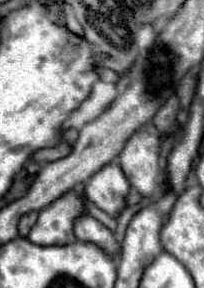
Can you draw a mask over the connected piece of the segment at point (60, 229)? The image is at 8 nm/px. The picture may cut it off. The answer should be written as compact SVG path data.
M70 191L48 205L48 209L40 211L38 221L30 229L26 239L36 245L64 245L76 241L70 229L70 225L74 223L74 213L84 213L84 205L80 197Z

